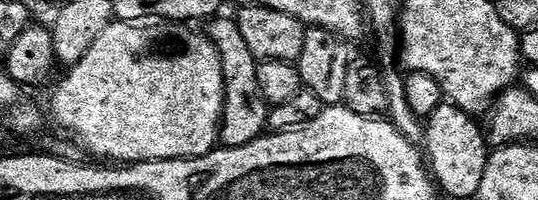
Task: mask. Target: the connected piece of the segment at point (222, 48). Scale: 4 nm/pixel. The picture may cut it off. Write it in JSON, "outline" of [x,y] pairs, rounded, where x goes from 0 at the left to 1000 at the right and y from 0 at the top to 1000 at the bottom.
{"outline":[[[407,80],[390,115],[388,185],[405,240],[414,345],[414,600],[407,640],[407,710],[414,730],[454,730],[470,700],[491,685],[496,650],[500,535],[493,480],[485,480],[485,420],[478,420],[481,310],[463,260],[455,195],[448,185],[448,140],[435,85]]]}

